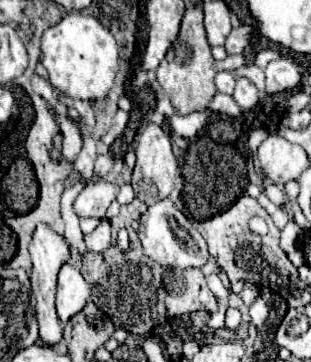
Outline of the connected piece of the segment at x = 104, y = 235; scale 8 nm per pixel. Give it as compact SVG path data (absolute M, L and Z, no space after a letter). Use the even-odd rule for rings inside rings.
M103 220L103 224L99 228L95 228L91 234L83 236L87 252L105 252L111 244L111 230L109 230L109 222Z

